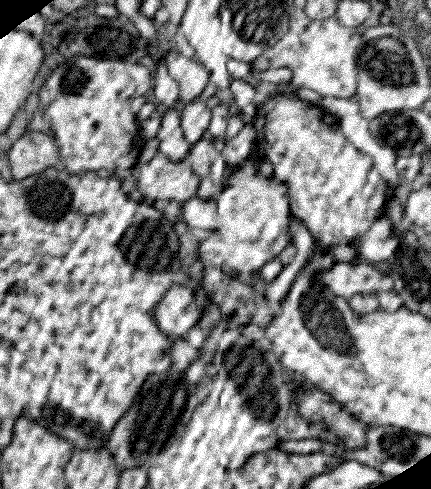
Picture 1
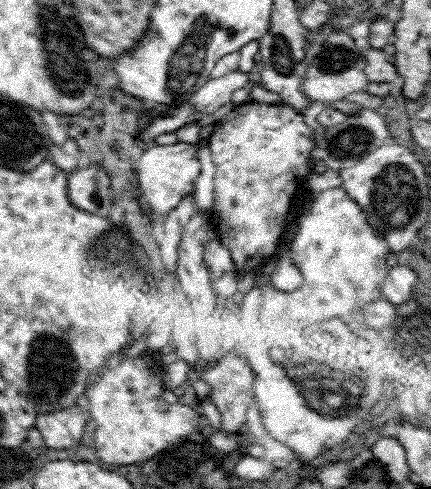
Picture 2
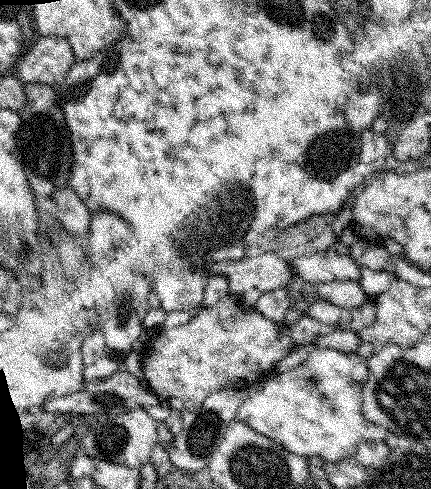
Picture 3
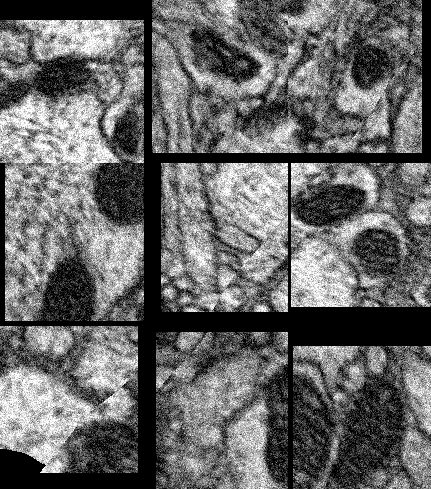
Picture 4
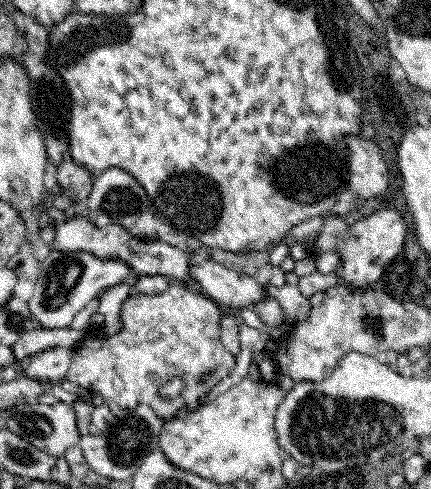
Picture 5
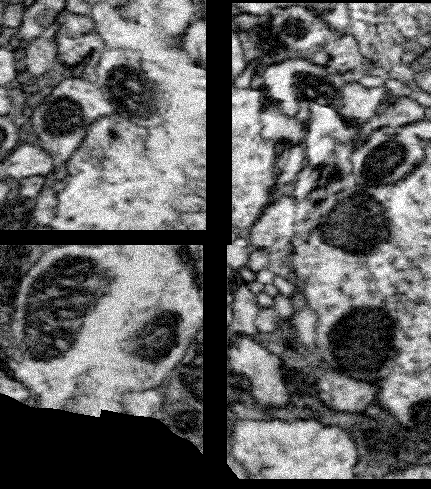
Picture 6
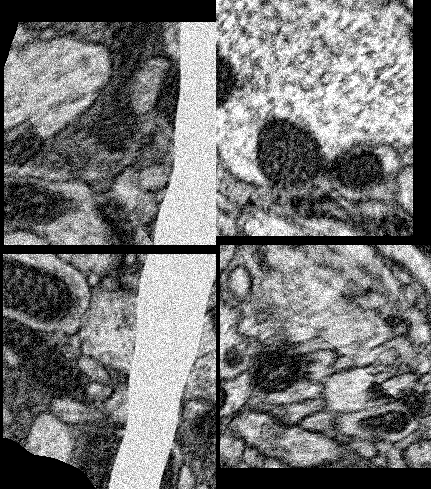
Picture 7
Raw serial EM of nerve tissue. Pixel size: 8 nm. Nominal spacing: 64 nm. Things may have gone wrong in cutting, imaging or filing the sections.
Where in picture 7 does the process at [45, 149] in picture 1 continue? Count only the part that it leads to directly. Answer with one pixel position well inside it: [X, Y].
[145, 88]

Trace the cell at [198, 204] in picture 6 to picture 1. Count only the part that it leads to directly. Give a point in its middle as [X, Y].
[243, 221]

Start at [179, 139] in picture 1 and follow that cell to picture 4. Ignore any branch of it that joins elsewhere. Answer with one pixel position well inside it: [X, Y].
[198, 249]

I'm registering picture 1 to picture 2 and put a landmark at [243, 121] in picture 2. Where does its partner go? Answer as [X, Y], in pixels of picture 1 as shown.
[338, 221]

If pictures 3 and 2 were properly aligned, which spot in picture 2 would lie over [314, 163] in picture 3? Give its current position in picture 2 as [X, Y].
[58, 340]

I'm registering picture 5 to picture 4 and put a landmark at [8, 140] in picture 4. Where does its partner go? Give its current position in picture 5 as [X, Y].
[145, 70]

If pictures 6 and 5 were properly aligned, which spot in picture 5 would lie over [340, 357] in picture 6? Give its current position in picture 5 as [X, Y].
[328, 189]

